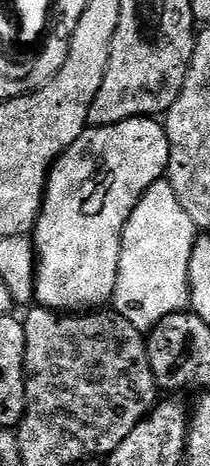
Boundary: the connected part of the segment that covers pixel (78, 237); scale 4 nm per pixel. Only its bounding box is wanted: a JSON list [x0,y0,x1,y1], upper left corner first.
[33,117,170,313]

